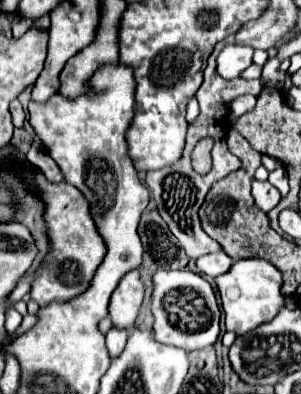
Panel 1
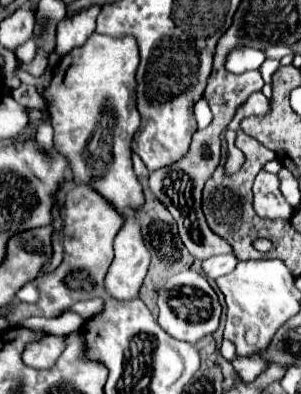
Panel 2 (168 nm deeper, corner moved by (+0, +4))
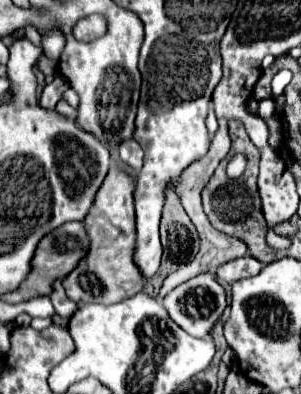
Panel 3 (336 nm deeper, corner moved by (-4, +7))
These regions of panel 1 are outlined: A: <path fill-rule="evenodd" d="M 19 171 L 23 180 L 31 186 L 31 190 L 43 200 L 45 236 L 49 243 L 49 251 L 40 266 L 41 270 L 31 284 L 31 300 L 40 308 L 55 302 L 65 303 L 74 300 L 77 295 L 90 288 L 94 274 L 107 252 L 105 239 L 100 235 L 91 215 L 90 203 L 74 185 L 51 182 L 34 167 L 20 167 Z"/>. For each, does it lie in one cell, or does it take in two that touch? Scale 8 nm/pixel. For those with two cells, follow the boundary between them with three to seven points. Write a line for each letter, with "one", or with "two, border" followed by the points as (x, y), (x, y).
A: one

